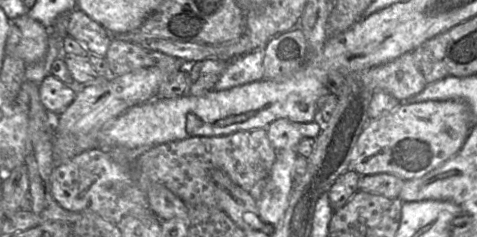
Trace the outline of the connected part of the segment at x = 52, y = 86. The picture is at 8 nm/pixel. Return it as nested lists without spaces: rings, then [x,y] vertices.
[[[49,74],[38,85],[40,102],[48,112],[58,115],[74,100],[76,92],[82,86],[75,81],[65,84]]]

